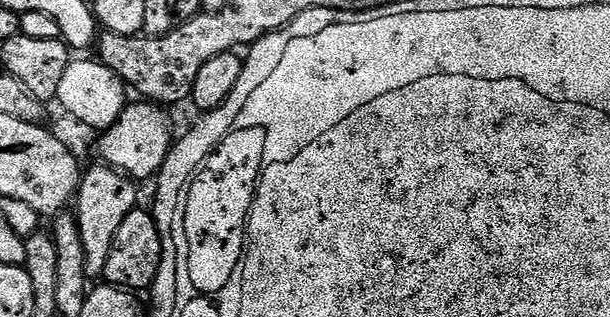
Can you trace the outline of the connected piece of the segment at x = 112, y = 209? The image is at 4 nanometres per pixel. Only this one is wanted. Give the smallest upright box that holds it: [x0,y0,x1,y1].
[76,165,139,280]

